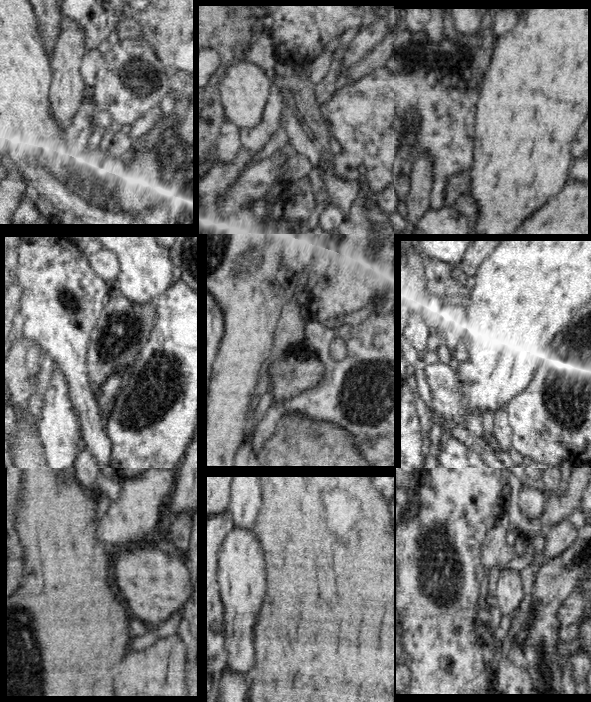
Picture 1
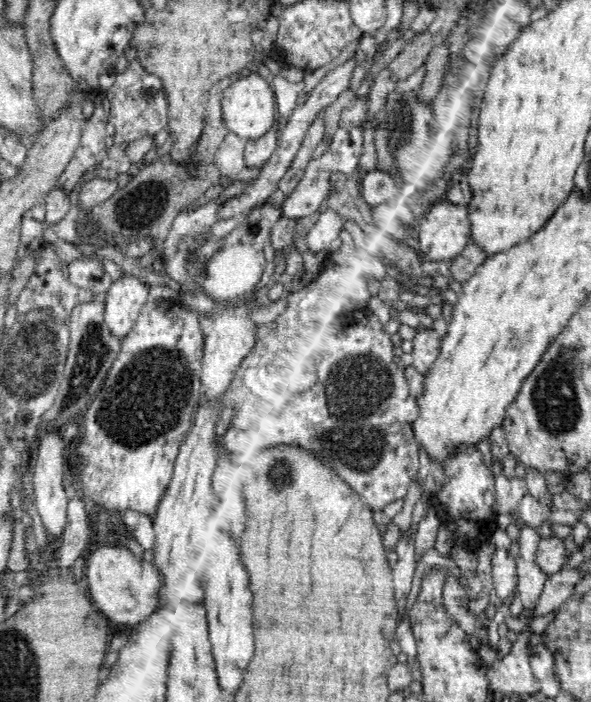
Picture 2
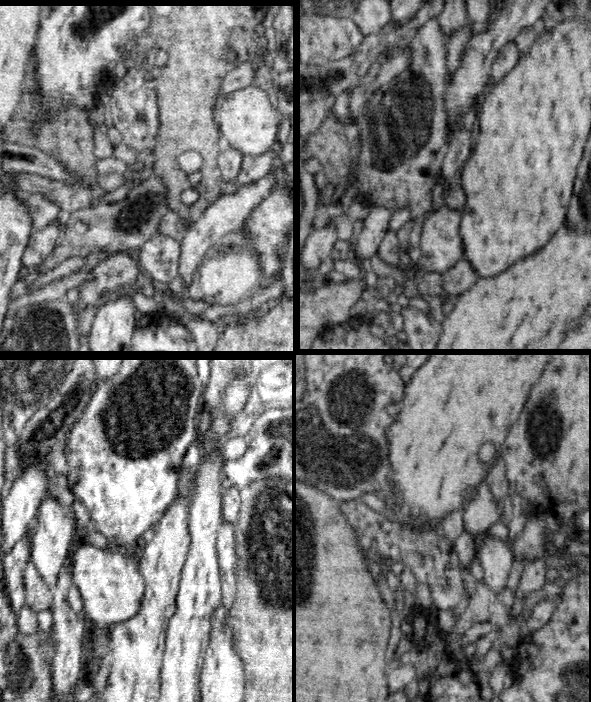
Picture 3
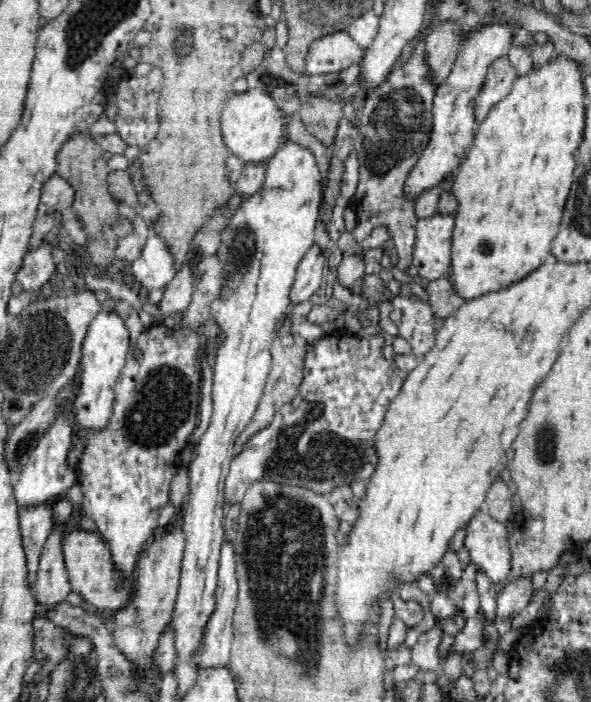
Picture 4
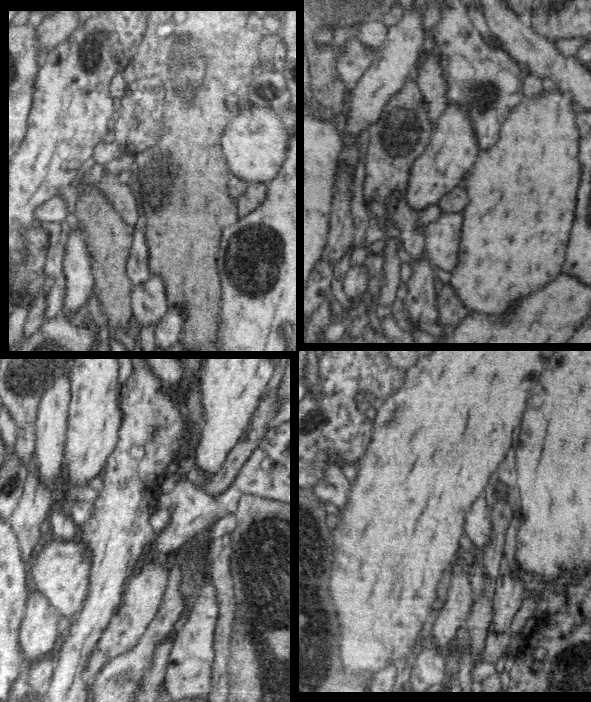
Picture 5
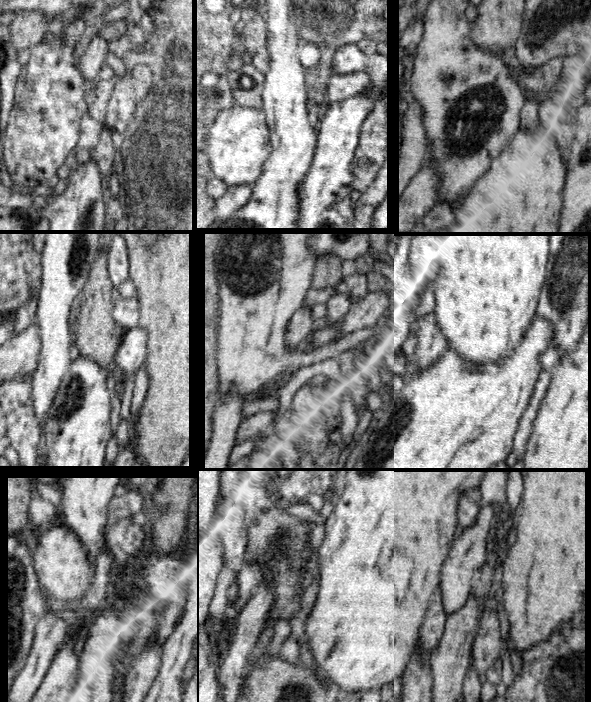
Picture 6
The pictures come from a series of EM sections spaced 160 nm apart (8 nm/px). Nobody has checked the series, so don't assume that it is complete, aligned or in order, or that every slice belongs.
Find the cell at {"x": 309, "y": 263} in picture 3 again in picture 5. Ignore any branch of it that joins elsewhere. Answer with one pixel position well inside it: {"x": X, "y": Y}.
{"x": 318, "y": 292}

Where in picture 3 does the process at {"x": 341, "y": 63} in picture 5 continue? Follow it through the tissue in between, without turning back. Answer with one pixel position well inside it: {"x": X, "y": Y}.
{"x": 320, "y": 39}

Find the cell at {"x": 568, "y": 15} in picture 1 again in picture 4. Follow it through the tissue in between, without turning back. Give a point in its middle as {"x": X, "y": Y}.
{"x": 511, "y": 191}

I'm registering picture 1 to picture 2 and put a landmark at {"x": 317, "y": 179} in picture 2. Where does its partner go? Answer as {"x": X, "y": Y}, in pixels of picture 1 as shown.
{"x": 316, "y": 179}

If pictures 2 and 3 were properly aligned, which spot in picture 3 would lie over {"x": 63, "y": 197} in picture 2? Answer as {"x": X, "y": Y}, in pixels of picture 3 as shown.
{"x": 62, "y": 198}

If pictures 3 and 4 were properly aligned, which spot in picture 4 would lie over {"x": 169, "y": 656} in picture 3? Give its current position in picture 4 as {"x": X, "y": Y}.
{"x": 173, "y": 648}

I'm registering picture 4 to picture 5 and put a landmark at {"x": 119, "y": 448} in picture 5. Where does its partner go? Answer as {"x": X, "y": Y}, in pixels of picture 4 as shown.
{"x": 123, "y": 434}

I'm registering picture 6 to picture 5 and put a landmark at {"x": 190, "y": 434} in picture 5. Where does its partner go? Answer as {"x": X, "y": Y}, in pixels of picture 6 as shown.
{"x": 180, "y": 431}

